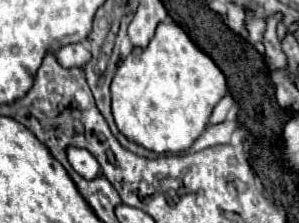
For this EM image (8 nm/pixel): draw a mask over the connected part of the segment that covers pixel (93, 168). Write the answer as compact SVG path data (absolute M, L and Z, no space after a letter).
M68 148L68 162L72 164L72 168L86 180L94 180L100 176L100 168L98 168L98 160L94 160L94 156L90 152L86 152L84 148Z

